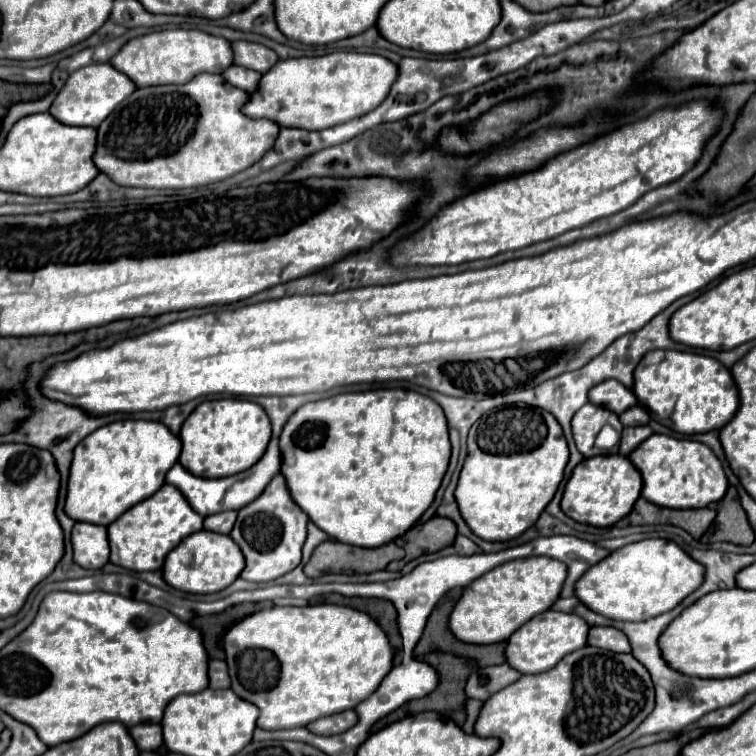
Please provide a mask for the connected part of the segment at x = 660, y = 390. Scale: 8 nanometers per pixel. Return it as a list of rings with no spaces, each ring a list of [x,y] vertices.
[[[658,349],[646,353],[634,371],[632,391],[654,421],[684,435],[718,431],[736,415],[740,407],[738,387],[730,369],[712,357],[688,351]]]

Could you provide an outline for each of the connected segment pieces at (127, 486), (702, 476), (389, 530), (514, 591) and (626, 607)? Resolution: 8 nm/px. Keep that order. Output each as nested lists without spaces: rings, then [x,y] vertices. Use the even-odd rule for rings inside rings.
[[[114,421],[90,433],[76,449],[70,467],[66,515],[74,521],[110,525],[132,505],[152,497],[178,461],[180,439],[160,421]]]
[[[654,433],[636,451],[630,453],[630,461],[642,473],[642,497],[660,507],[670,509],[698,509],[716,503],[728,489],[728,479],[720,459],[710,447],[692,439],[676,439],[670,435]]]
[[[370,389],[362,391],[362,393],[340,393],[340,395],[326,397],[326,399],[314,401],[314,403],[306,403],[284,425],[284,431],[280,435],[280,449],[282,449],[282,475],[286,477],[294,503],[310,517],[310,521],[316,527],[320,527],[332,539],[336,539],[340,543],[356,545],[356,547],[380,547],[380,545],[390,543],[396,537],[402,537],[422,517],[422,513],[432,505],[434,495],[442,483],[442,477],[444,477],[444,473],[448,469],[448,461],[450,461],[448,425],[446,425],[446,417],[444,417],[440,405],[436,405],[436,401],[432,401],[430,397],[426,397],[422,393],[406,391],[406,389]]]
[[[550,557],[514,559],[472,581],[450,615],[450,631],[464,643],[500,643],[520,629],[528,619],[548,611],[560,597],[568,567]]]
[[[644,539],[612,551],[576,583],[576,597],[592,611],[618,621],[644,621],[672,611],[704,581],[704,569],[666,539]]]

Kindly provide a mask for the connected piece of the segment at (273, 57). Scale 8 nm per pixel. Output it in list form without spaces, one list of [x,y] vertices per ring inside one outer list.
[[[234,41],[232,49],[234,49],[234,65],[242,65],[260,73],[266,73],[268,69],[272,69],[272,65],[278,63],[278,55],[260,43]]]

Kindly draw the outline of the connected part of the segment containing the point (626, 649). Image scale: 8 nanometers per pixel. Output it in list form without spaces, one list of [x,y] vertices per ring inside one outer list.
[[[592,627],[588,635],[588,645],[616,651],[616,653],[630,653],[632,647],[628,645],[628,637],[620,633],[616,627]]]

